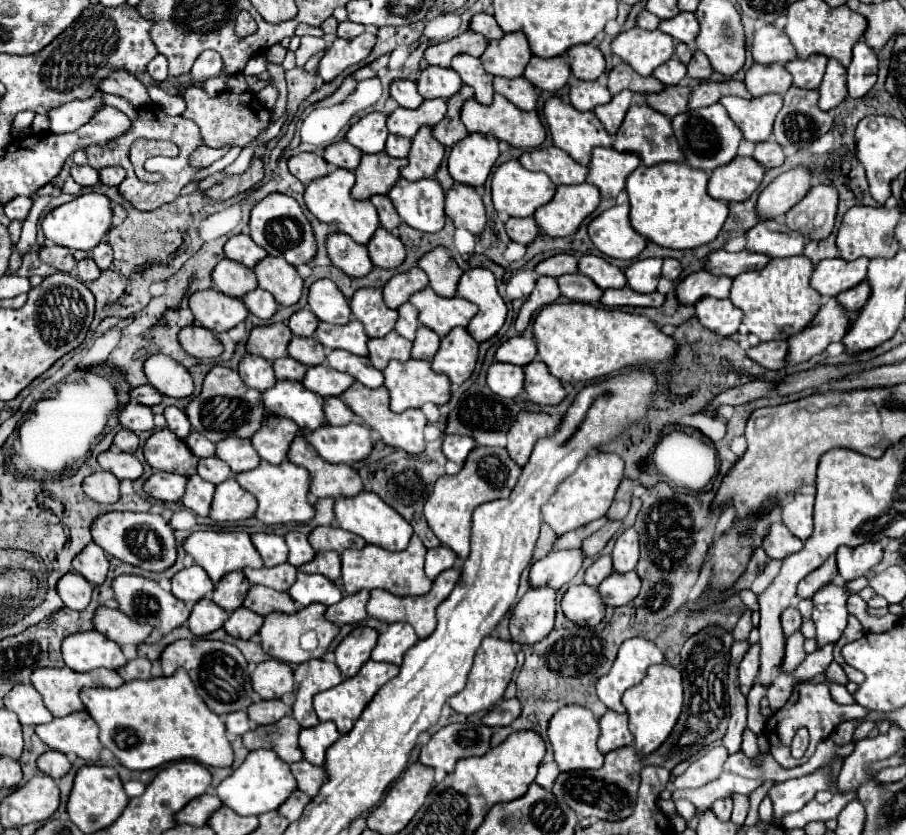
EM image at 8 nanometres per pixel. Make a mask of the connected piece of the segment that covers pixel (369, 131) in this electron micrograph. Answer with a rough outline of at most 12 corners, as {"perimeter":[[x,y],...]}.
{"perimeter":[[372,111],[346,133],[362,153],[380,153],[388,137],[386,115]]}

